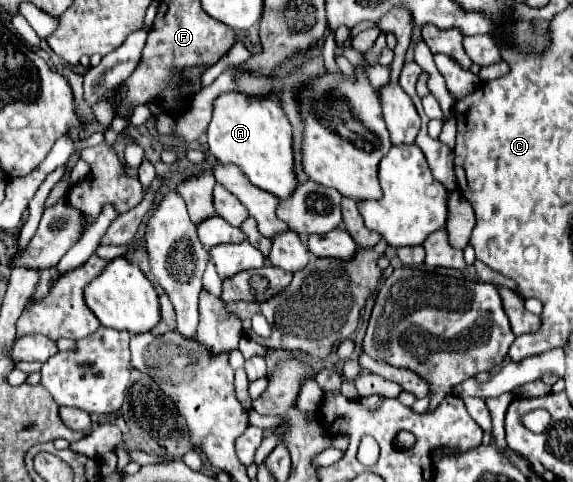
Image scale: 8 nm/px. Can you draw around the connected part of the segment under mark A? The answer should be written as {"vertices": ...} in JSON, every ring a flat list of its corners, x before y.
{"vertices":[[236,91,224,93,214,101,214,115,208,127,208,147,210,153,220,163,232,163,242,169,242,173,254,183,256,187,276,195,278,199,286,201,296,191,298,181,294,173,294,151,292,151,292,125,282,111,280,103,274,99,256,99,256,97,244,97]]}

